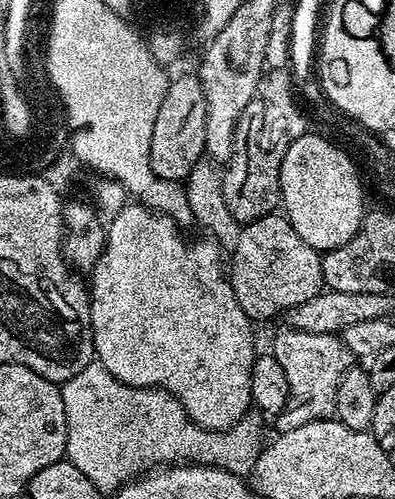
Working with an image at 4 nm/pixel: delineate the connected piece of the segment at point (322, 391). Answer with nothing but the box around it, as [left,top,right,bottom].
[271,327,355,422]

